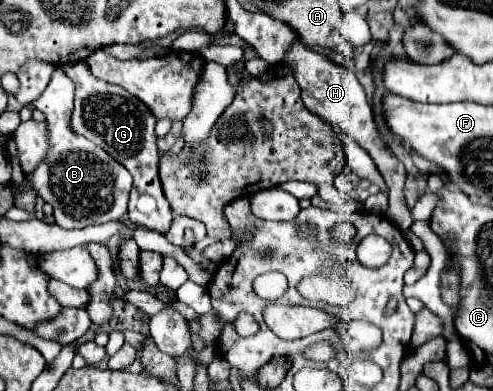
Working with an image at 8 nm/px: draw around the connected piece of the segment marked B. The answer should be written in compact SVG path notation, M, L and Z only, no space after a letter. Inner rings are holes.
M57 65L47 89L33 103L35 109L43 111L47 117L53 147L47 153L47 159L35 169L31 183L33 189L37 189L37 195L53 205L53 217L63 229L83 229L87 225L121 219L127 212L133 184L132 176L121 163L101 151L95 143L89 143L85 137L71 131L69 121L73 111L73 93L73 81L69 81Z

